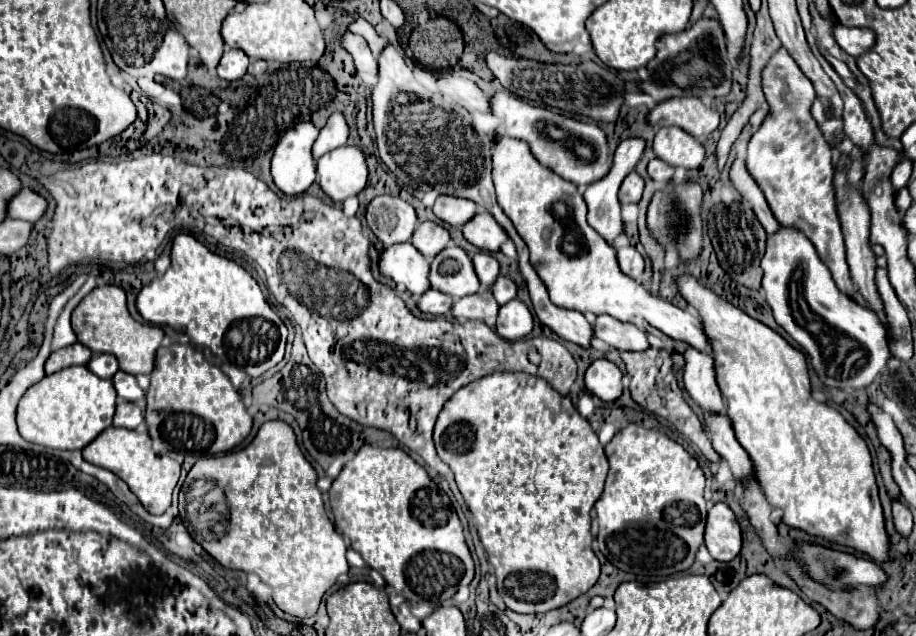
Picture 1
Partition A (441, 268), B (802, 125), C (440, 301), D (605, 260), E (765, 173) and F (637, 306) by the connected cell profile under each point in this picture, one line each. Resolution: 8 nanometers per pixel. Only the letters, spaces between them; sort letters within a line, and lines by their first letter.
A
B E
C
D F

